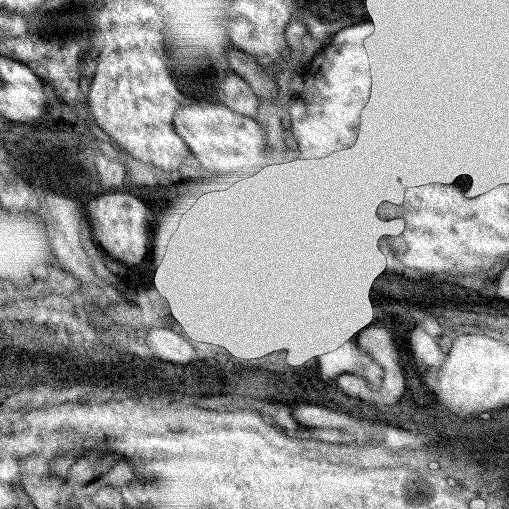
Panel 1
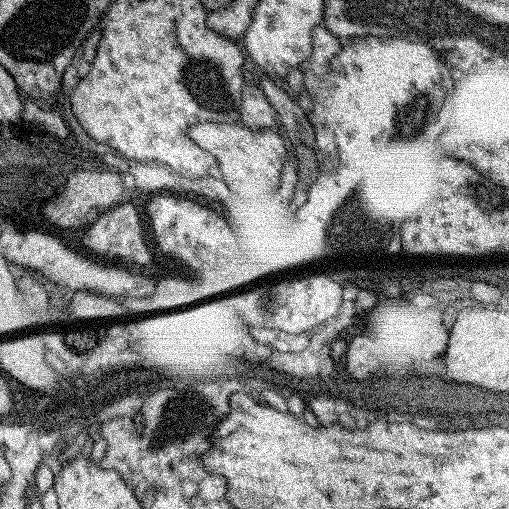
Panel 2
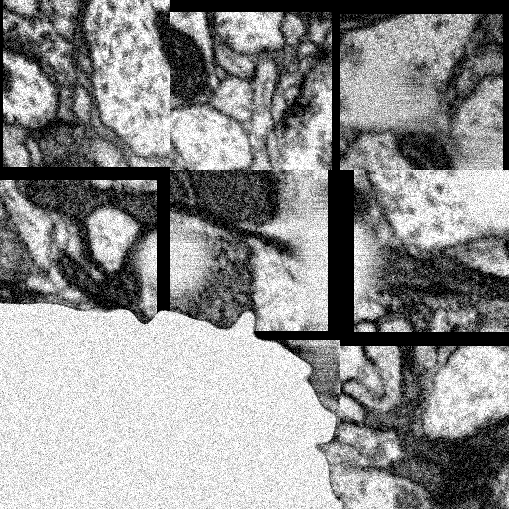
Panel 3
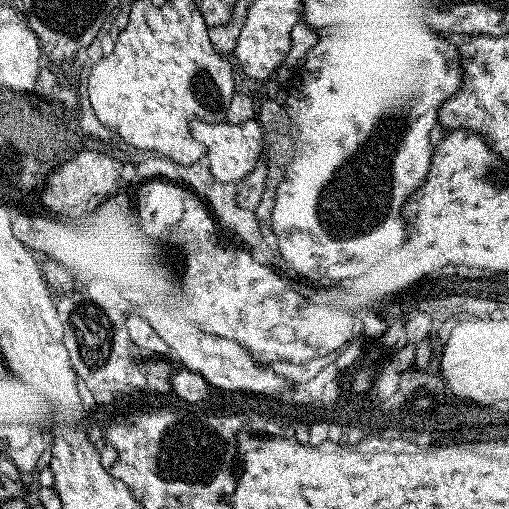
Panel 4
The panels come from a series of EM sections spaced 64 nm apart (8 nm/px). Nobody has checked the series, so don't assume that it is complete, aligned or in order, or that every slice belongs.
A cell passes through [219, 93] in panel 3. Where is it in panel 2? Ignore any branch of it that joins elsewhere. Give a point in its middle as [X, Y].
[259, 111]

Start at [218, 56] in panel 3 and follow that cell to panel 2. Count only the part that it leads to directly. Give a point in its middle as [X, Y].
[296, 126]

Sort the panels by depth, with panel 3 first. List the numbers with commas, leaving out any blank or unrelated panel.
3, 1, 2, 4

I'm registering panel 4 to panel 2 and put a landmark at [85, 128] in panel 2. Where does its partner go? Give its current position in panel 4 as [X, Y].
[97, 108]

